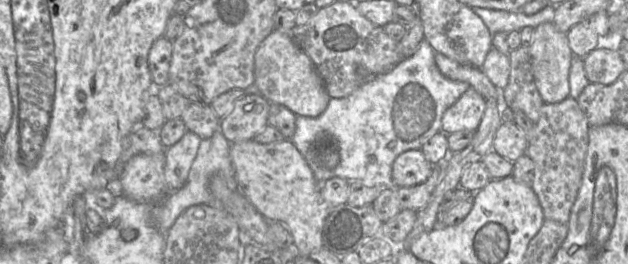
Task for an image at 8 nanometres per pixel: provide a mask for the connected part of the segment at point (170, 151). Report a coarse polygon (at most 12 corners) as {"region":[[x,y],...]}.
{"region":[[191,131],[165,150],[168,191],[187,181],[202,139]]}

